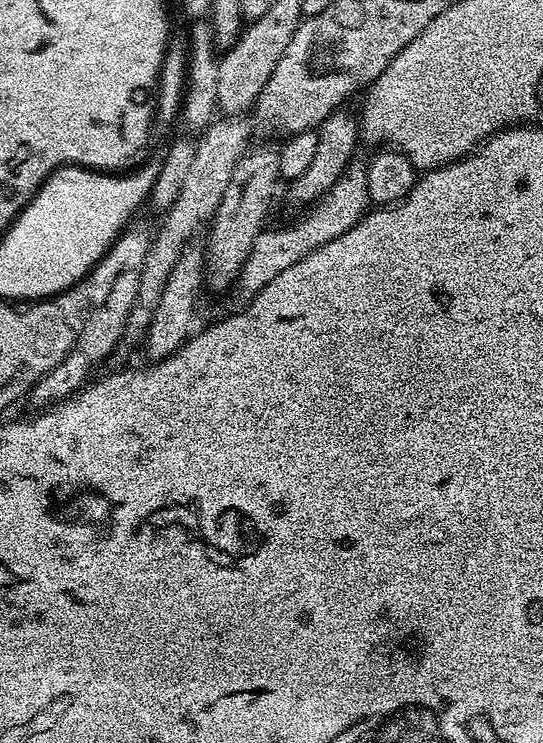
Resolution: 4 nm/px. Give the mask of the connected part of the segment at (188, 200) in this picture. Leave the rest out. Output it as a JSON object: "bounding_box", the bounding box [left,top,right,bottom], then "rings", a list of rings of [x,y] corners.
{"bounding_box":[127,115,248,337],"rings":[[[243,115],[216,118],[195,141],[194,158],[191,159],[190,170],[183,179],[182,190],[172,206],[163,213],[164,221],[160,229],[151,237],[146,258],[142,262],[142,278],[138,282],[138,294],[134,306],[130,310],[127,331],[143,337],[154,314],[154,308],[162,297],[170,272],[174,268],[184,247],[193,239],[196,231],[203,229],[218,210],[218,202],[222,202],[222,194],[226,194],[226,186],[230,182],[230,174],[234,174],[234,166],[238,166],[240,157],[244,155],[248,141],[248,124]]]}

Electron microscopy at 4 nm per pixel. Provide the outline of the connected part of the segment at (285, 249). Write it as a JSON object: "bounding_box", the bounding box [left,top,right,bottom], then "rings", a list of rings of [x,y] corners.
{"bounding_box":[234,167,370,305],"rings":[[[349,167],[344,176],[338,178],[336,185],[311,209],[313,212],[309,216],[302,217],[297,224],[292,224],[281,232],[265,230],[256,235],[254,246],[241,266],[240,277],[234,285],[237,305],[250,303],[262,290],[262,286],[278,278],[282,270],[294,266],[294,262],[306,258],[306,254],[318,250],[318,246],[326,246],[326,242],[346,234],[346,230],[353,228],[364,217],[365,212],[370,208],[368,187],[364,177],[365,169],[356,167]]]}

